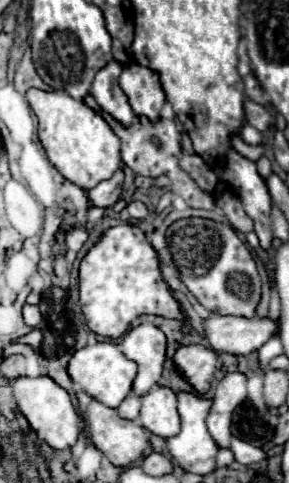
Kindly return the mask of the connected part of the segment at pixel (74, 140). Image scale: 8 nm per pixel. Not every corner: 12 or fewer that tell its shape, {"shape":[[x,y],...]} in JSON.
{"shape":[[30,89],[50,163],[90,191],[120,169],[108,123],[68,93]]}

